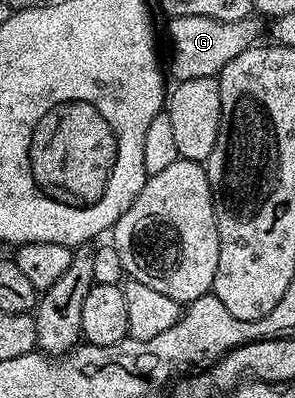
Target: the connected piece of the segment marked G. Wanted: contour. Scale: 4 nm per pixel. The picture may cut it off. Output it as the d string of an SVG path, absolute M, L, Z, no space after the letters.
M172 16L167 20L166 70L171 77L173 74L176 82L216 78L220 70L226 68L230 60L234 60L234 56L242 56L242 52L246 52L250 46L257 45L261 41L260 33L263 30L265 33L266 30L265 23L256 16L242 20L214 20L210 16Z

